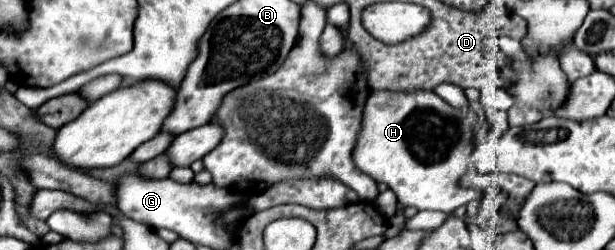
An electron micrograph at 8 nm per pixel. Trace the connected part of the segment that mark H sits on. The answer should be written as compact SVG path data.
M373 91L363 107L363 125L353 149L353 163L375 183L389 185L403 207L453 213L457 207L481 197L479 191L457 185L467 169L475 137L475 119L447 105L433 91Z

